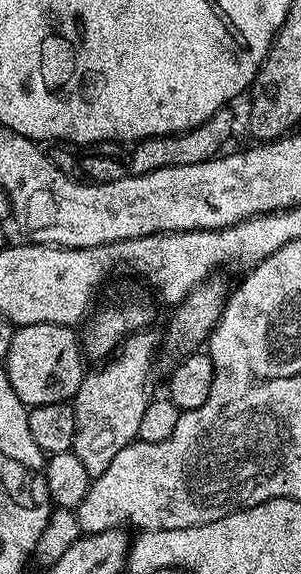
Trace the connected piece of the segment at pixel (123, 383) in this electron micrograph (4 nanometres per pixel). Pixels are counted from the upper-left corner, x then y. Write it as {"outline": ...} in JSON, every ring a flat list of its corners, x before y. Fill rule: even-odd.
{"outline":[[131,342,123,347,124,354,122,350,104,364,109,366,102,367,97,374,85,373,74,399,72,411,76,426,72,430,71,453,78,456,89,479,102,476,116,453,137,441,138,423,146,405,144,381,148,378,152,350,144,342]]}

